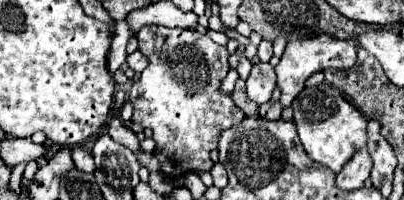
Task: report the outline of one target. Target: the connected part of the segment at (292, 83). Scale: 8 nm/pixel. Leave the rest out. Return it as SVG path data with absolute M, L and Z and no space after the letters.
M316 36L316 38L308 38L308 40L290 40L286 46L284 56L280 58L278 66L276 66L276 74L278 74L278 88L282 90L282 98L280 104L284 108L292 106L292 100L304 90L306 80L316 74L322 72L326 68L340 68L346 70L350 66L354 66L356 62L356 50L360 48L358 38L352 40L338 40L332 36Z

